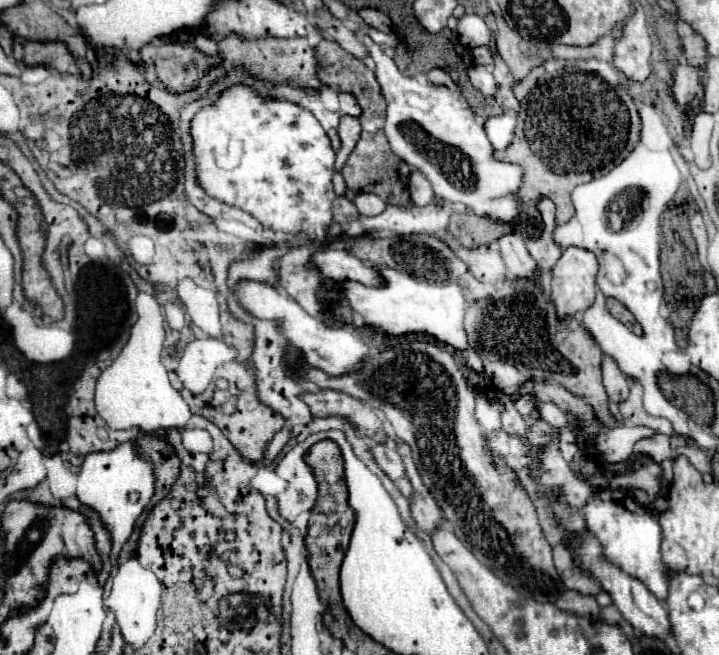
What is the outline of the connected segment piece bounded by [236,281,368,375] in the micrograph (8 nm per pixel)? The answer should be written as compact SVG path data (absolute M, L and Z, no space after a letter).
M242 281L238 283L238 299L246 311L260 319L276 319L284 329L284 335L292 341L296 349L300 349L306 361L312 367L326 371L328 375L344 375L346 371L354 371L358 363L362 363L362 355L368 355L368 345L356 335L352 327L332 327L320 319L310 317L294 299L284 295L280 289L256 283L256 281Z

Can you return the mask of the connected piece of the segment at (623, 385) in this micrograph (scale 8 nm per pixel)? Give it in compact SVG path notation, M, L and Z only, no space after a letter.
M604 355L602 357L602 379L604 379L604 389L608 393L608 397L616 403L624 401L630 393L630 381L628 377L618 369L618 363L610 357Z

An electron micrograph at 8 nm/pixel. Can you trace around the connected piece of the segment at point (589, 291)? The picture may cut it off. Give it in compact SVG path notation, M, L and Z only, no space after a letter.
M566 247L558 263L552 267L550 299L558 307L558 315L578 315L594 301L594 279L598 273L598 257L580 247Z

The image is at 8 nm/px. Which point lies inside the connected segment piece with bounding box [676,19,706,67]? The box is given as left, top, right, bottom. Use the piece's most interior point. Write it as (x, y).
(694, 47)

